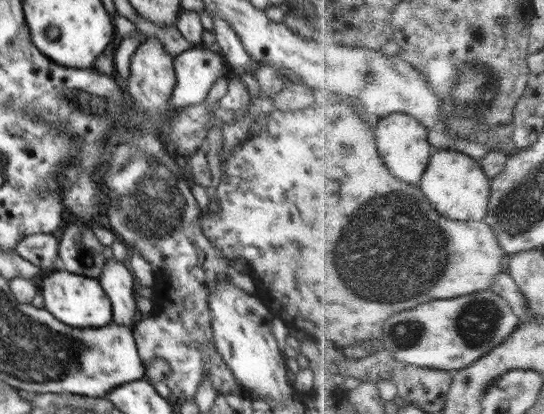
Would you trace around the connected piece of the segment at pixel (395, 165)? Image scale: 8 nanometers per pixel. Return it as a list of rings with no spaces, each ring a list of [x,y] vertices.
[[[405,113],[391,114],[379,121],[378,145],[393,175],[411,184],[422,184],[435,151],[429,143],[429,130],[419,119]]]

